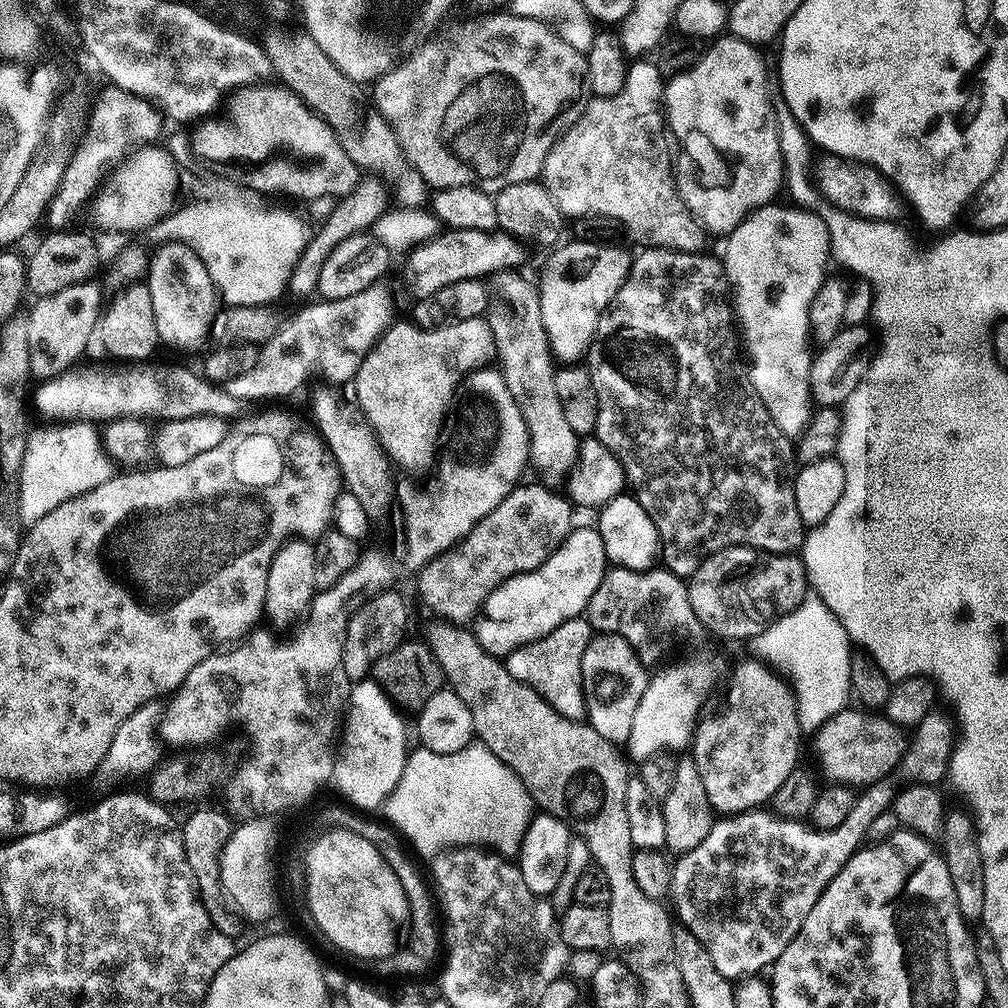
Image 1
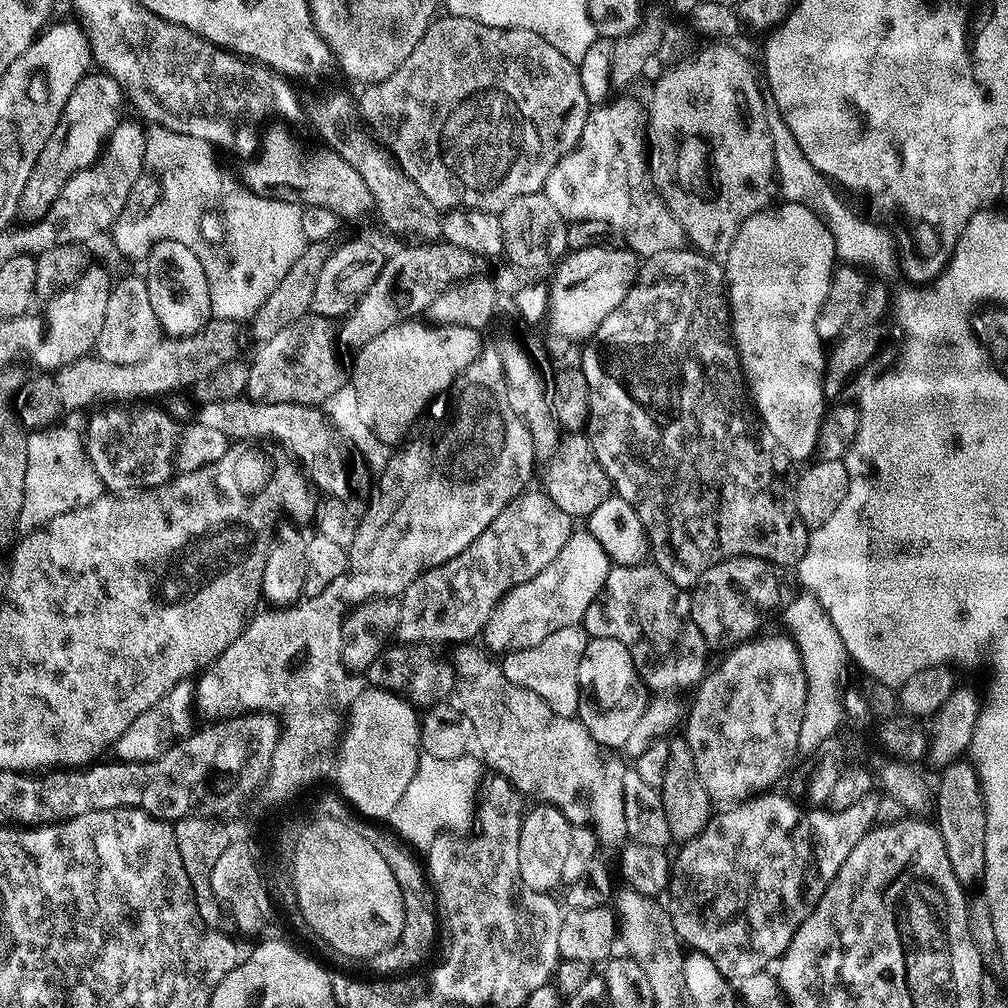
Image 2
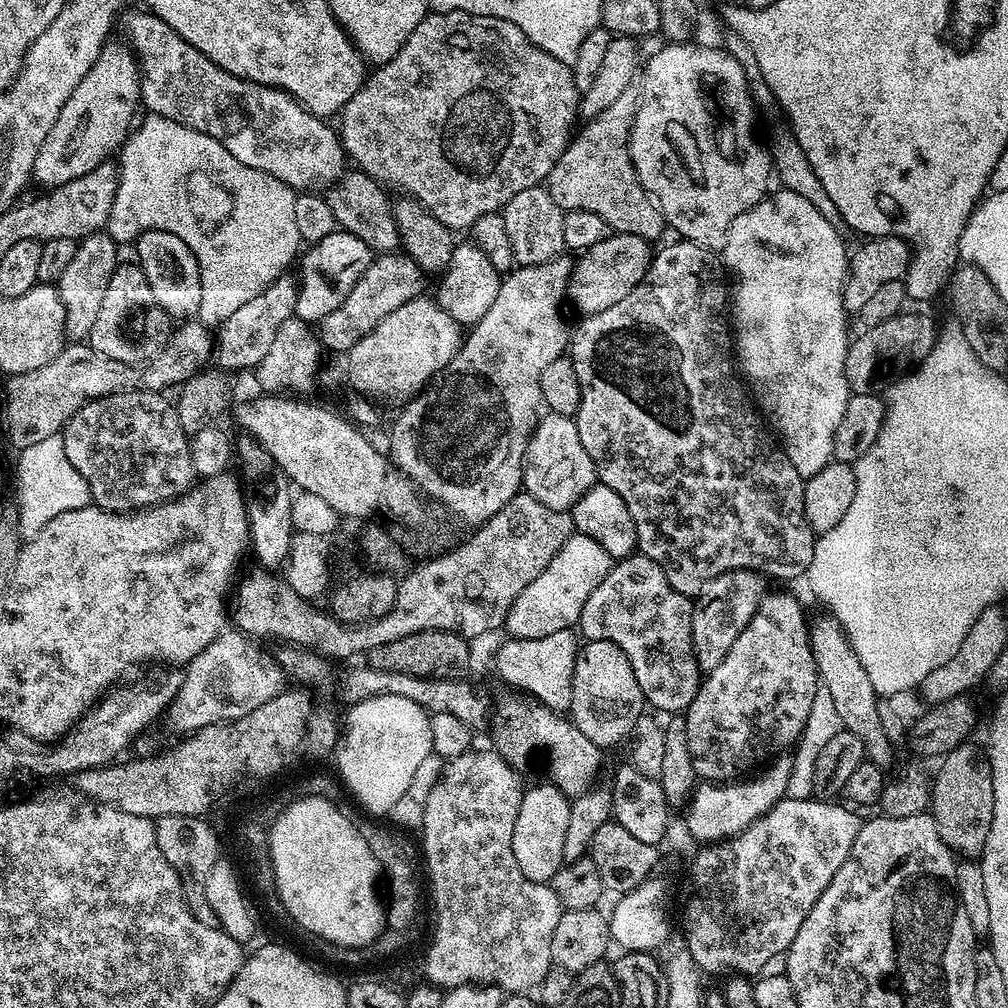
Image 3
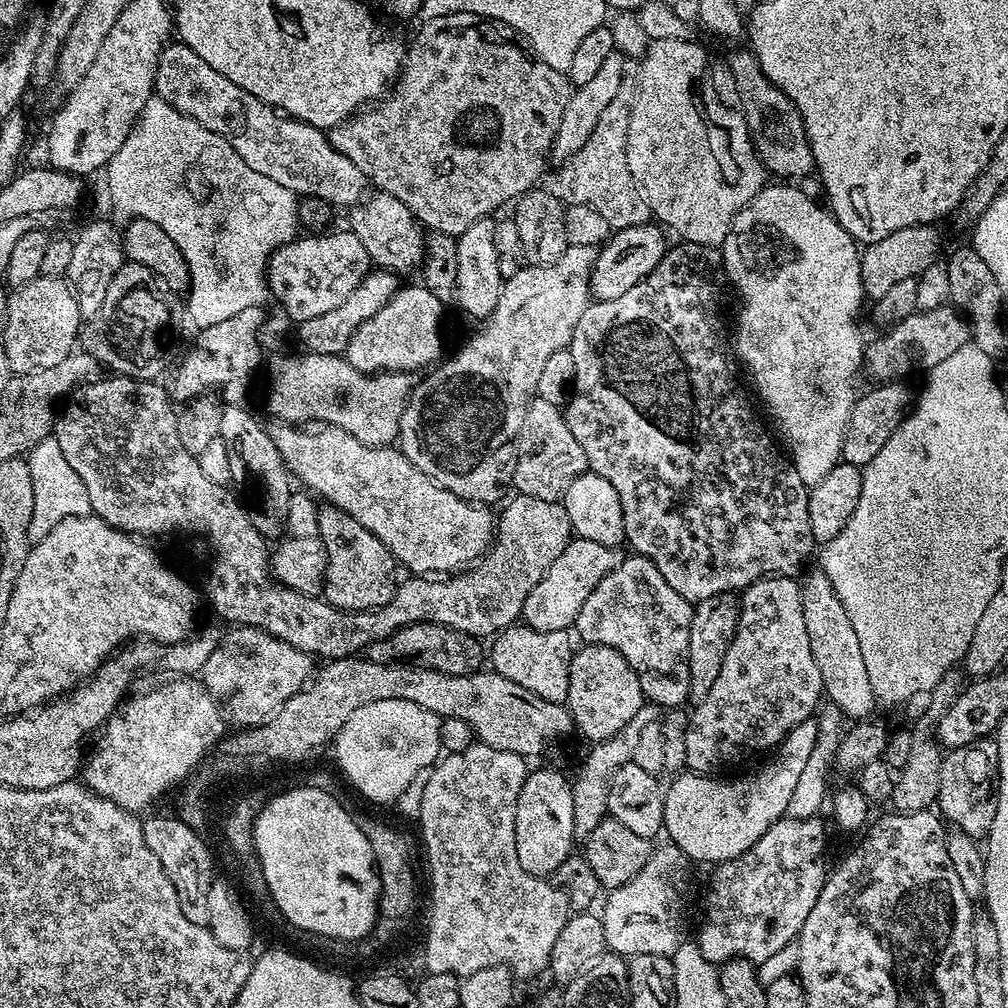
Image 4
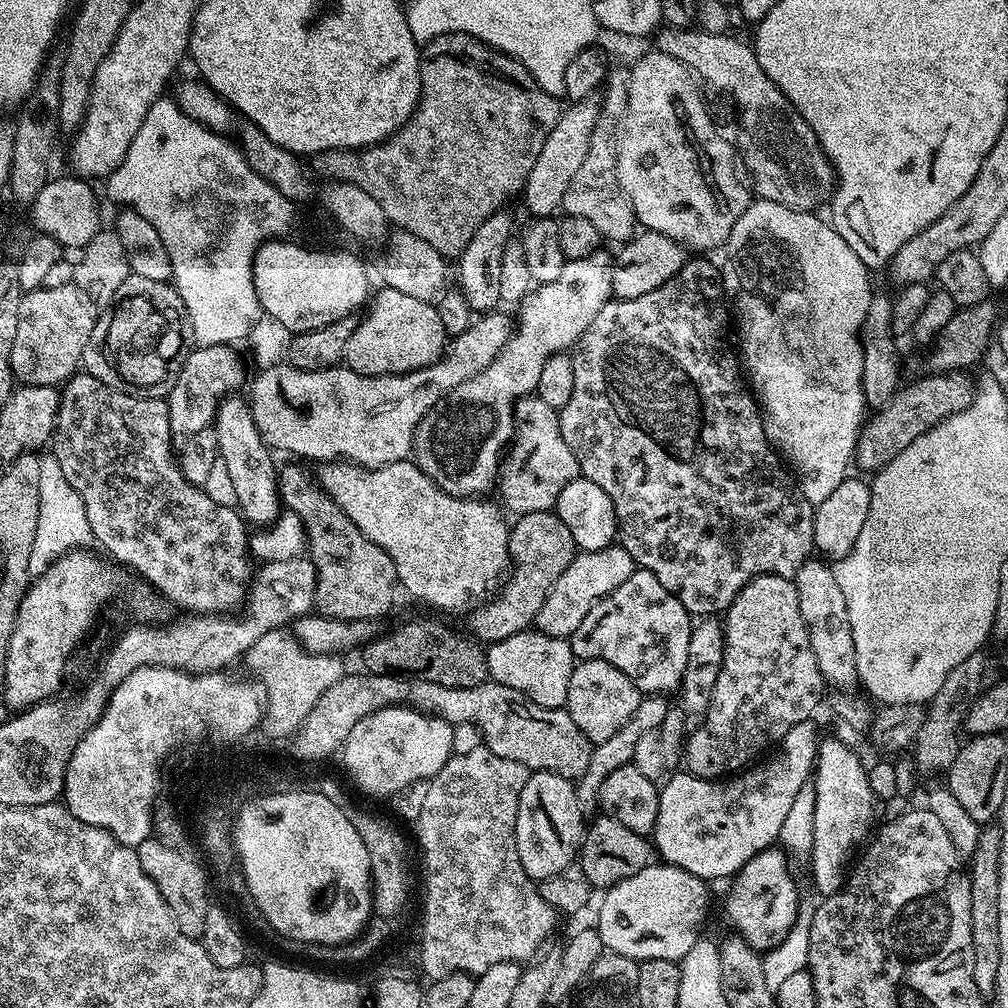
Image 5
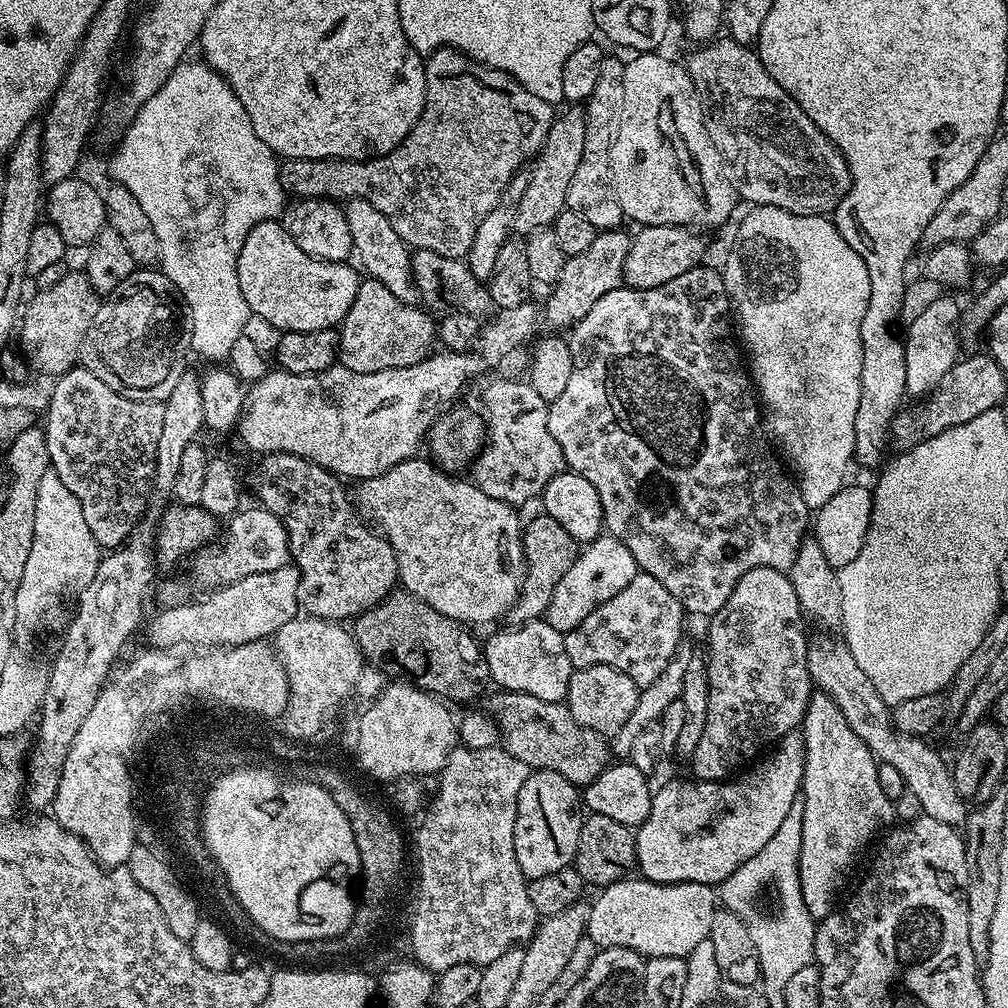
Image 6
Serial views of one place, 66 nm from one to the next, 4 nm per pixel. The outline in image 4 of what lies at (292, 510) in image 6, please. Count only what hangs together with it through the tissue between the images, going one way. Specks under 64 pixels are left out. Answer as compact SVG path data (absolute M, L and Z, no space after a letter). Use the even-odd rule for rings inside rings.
M321 507L317 526L319 528L318 540L323 547L324 558L327 561L322 591L327 607L340 614L345 614L344 612L375 613L377 611L376 600L352 600L352 596L348 596L348 592L352 592L352 584L348 584L348 576L364 576L364 572L368 572L368 576L376 576L376 584L384 588L384 592L380 592L380 596L384 596L384 600L380 600L380 610L387 609L398 587L397 581L392 581L394 561L391 552L383 544L369 539L365 535L364 528L358 522L354 522L354 518L347 516L341 508ZM364 560L368 560L372 568L364 568ZM376 560L380 560L380 568L376 568Z

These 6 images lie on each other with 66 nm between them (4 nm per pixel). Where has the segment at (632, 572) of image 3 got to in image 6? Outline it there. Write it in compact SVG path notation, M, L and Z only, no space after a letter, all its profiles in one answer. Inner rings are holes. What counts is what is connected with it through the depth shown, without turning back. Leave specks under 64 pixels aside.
M637 571L626 590L614 594L610 602L602 602L575 630L564 633L566 654L573 669L610 666L643 686L654 682L682 647L684 619L686 613L678 598L658 578Z

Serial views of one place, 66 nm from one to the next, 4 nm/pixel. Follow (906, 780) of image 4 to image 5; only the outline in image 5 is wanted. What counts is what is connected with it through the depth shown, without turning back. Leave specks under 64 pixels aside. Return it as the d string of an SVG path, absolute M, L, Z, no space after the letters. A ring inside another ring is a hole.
M977 654L958 662L958 666L954 666L954 670L946 674L938 694L934 694L934 698L927 705L927 720L922 723L922 728L918 731L914 743L914 759L917 769L929 768L932 772L947 773L948 767L959 754L964 717L976 697L986 687L984 671L987 670L988 664L982 657L983 655Z

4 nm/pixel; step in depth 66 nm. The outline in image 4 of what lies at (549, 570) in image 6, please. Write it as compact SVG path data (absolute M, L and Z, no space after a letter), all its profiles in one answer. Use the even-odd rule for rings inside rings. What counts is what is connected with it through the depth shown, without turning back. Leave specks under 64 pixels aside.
M516 498L495 521L492 547L484 553L482 562L451 578L437 579L437 584L431 584L428 578L408 578L412 580L397 587L386 609L389 629L431 622L445 624L468 636L495 637L521 619L529 594L542 582L573 536L566 510L559 503Z

